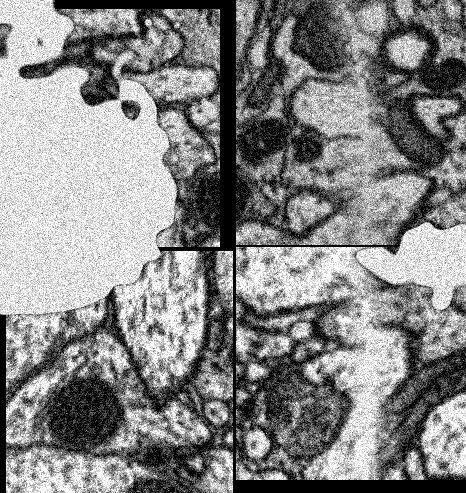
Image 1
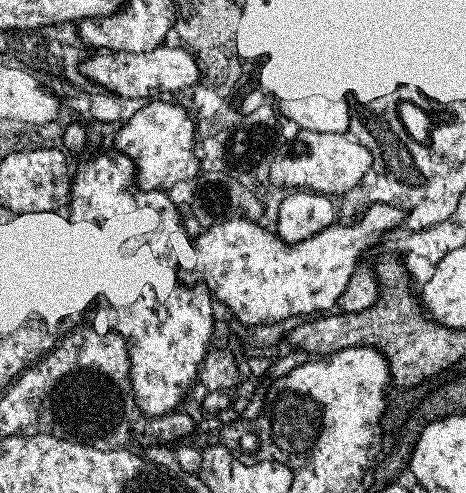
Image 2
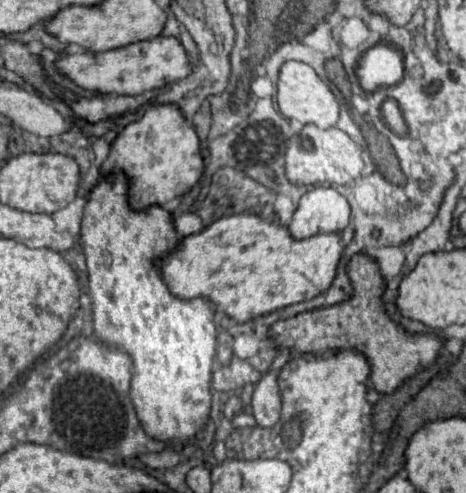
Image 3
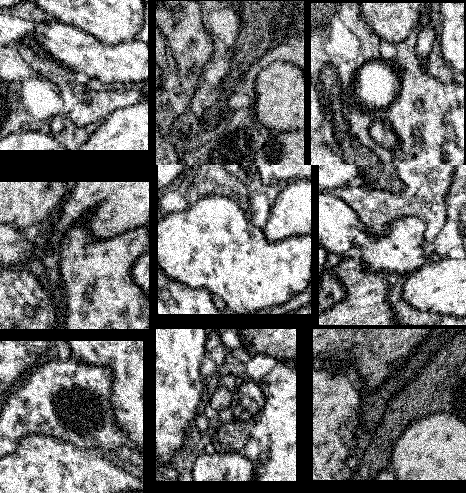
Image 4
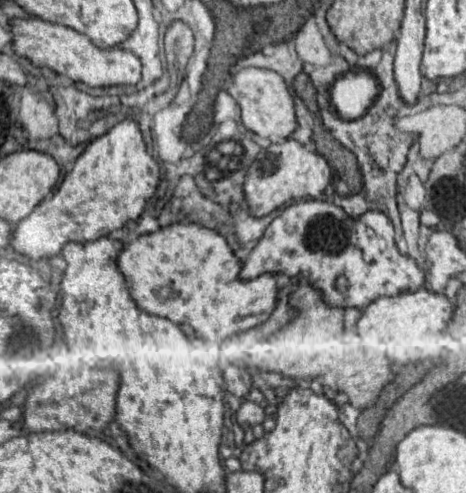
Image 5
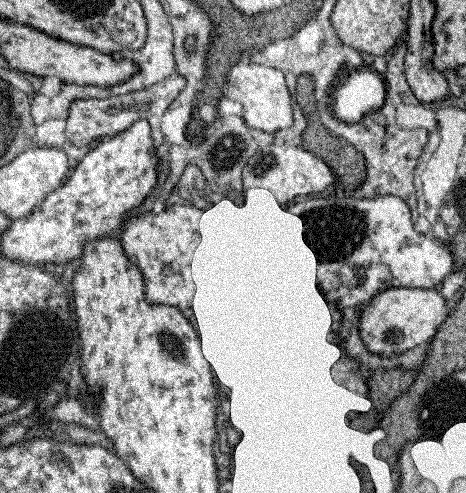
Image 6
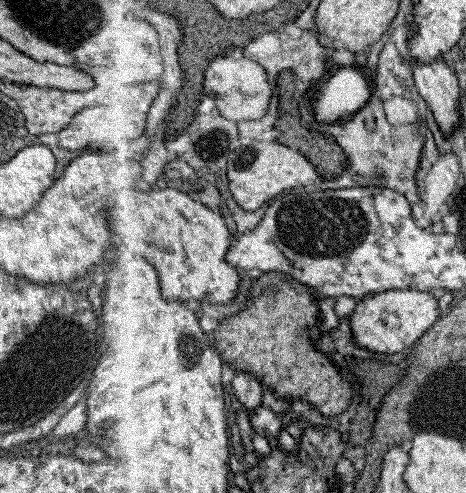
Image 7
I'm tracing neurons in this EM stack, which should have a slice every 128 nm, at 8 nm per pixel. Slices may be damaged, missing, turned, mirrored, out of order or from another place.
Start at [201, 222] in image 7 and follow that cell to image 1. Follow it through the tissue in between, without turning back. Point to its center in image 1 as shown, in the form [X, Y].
[277, 265]

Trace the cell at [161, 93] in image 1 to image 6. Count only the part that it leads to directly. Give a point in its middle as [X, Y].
[28, 50]

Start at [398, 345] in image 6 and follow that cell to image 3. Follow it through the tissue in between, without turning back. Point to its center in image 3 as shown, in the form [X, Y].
[449, 287]

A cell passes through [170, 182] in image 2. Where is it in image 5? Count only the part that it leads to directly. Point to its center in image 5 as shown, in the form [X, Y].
[110, 184]

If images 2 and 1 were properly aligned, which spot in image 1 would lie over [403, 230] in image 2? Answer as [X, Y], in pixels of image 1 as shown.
[406, 212]

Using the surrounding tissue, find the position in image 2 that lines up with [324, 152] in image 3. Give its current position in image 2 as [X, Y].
[310, 161]

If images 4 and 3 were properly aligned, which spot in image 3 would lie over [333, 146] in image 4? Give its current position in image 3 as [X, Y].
[344, 137]

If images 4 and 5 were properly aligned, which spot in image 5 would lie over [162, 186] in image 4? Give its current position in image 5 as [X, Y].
[143, 212]

